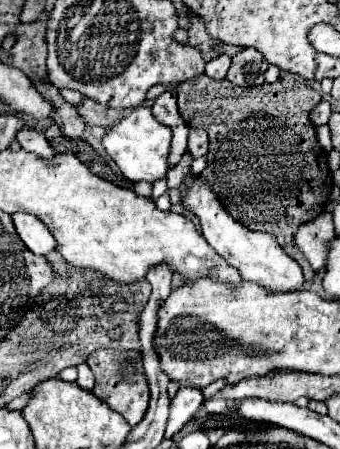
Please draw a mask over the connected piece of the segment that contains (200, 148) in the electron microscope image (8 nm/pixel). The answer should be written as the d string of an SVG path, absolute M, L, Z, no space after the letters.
M190 130L188 136L188 152L198 158L208 152L208 134L206 130Z

